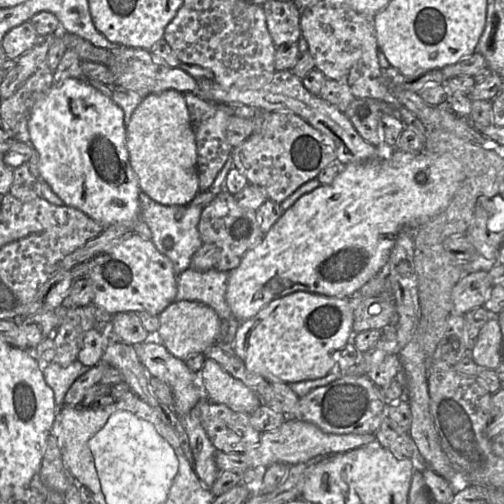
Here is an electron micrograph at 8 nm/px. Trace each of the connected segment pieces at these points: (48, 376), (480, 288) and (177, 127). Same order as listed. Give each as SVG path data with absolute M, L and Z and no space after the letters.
M77 360L63 367L51 361L42 371L46 384L53 390L56 411L64 407L64 397L72 383L89 368Z
M486 271L464 274L451 292L451 315L464 315L472 309L482 307L492 284Z
M176 90L143 97L126 127L126 146L141 192L166 206L187 205L199 192L197 146L184 94Z

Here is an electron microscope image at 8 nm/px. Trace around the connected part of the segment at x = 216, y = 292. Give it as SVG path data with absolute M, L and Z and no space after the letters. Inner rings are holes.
M191 267L178 274L177 276L177 294L175 301L196 301L203 303L215 310L221 320L226 319L229 322L228 334L225 336L223 343L231 343L233 348L233 341L235 339L236 331L240 322L232 314L225 298L227 281L229 272L218 271L212 268L207 271L197 271Z

